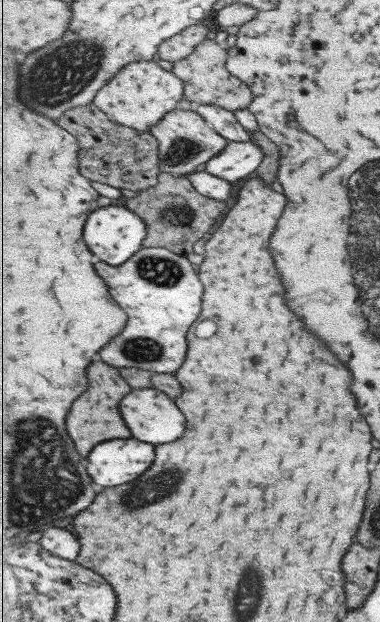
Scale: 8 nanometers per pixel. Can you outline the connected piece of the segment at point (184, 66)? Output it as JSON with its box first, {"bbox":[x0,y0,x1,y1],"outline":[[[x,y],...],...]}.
{"bbox":[172,39,255,110],"outline":[[[206,39],[191,56],[174,63],[172,71],[185,83],[185,98],[204,105],[218,105],[228,110],[246,109],[255,100],[249,85],[227,68],[228,48],[214,40]]]}

